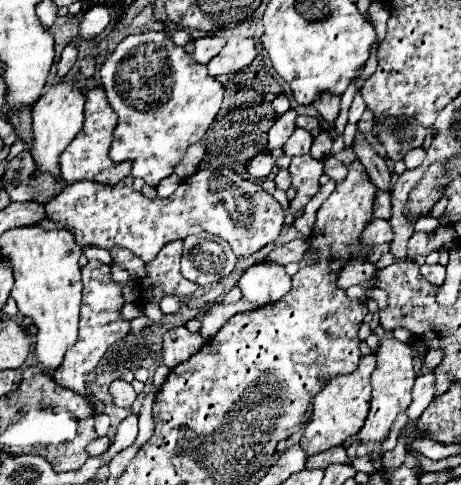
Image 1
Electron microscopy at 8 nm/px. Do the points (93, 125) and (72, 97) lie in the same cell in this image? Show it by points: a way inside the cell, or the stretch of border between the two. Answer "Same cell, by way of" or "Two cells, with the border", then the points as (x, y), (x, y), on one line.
Two cells, with the border (61, 177), (60, 156), (84, 125), (85, 94)

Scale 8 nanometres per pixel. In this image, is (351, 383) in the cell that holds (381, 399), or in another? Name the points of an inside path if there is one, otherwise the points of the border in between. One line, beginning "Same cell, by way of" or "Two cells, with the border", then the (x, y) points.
Two cells, with the border (345, 446), (345, 443), (364, 427), (370, 411), (372, 399), (371, 375), (376, 367), (376, 357), (373, 354)

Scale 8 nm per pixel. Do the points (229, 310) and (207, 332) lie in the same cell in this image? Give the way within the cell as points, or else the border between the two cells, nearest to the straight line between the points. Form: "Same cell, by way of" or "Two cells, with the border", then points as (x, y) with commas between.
Same cell, by way of (217, 318)

